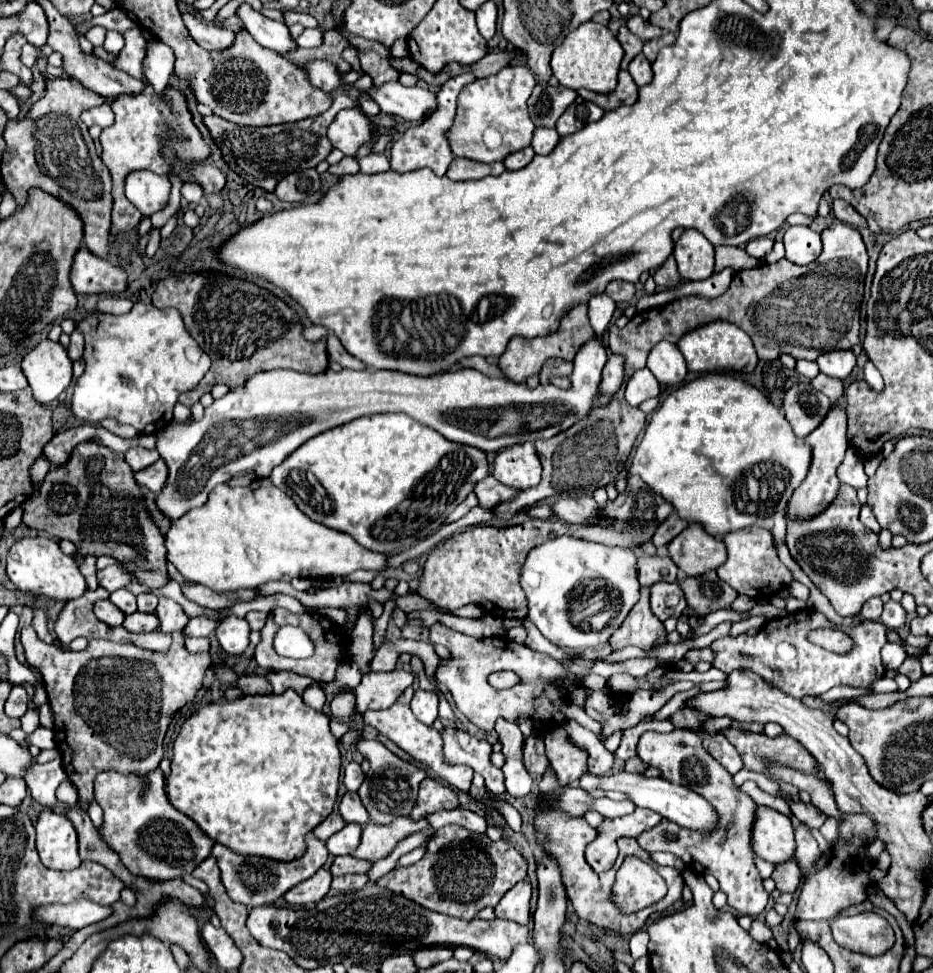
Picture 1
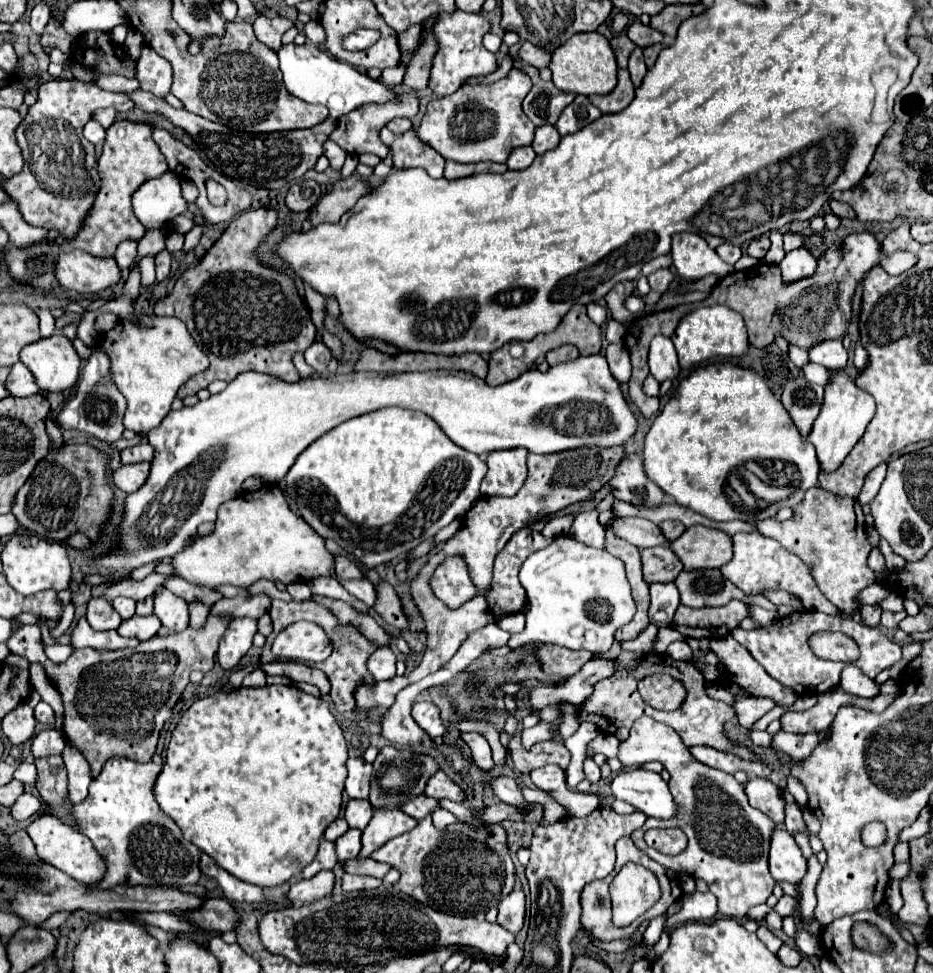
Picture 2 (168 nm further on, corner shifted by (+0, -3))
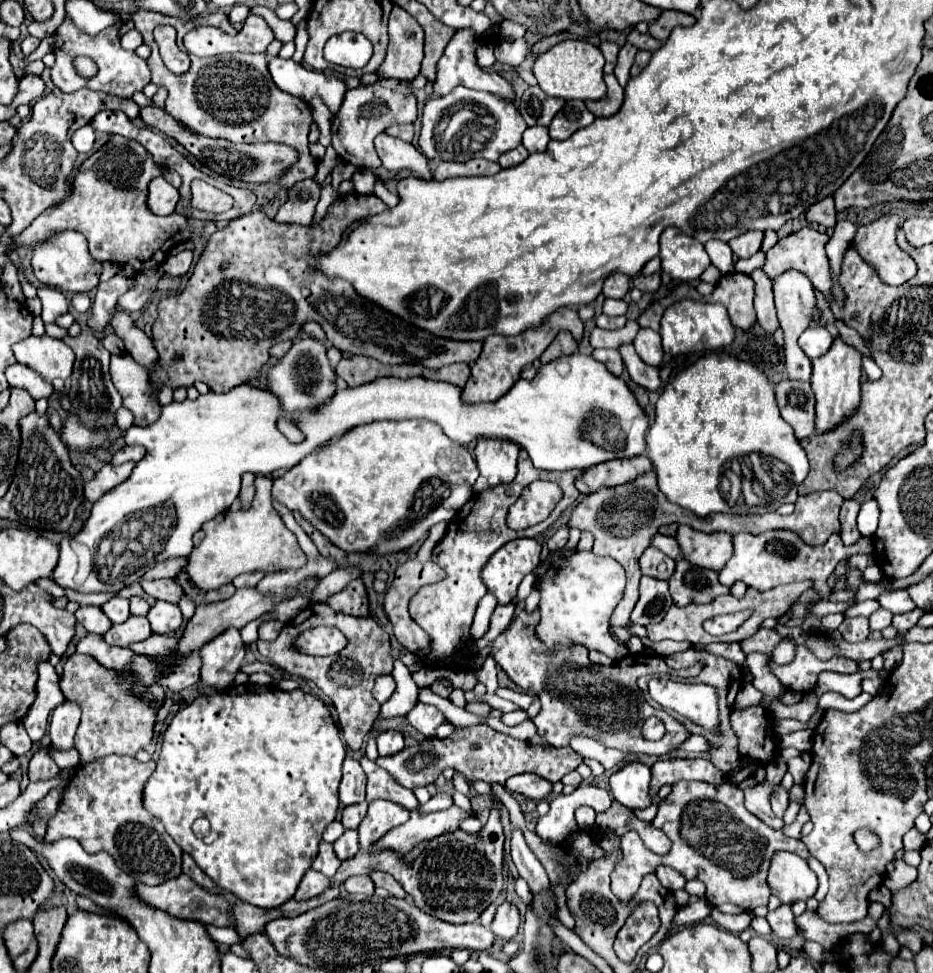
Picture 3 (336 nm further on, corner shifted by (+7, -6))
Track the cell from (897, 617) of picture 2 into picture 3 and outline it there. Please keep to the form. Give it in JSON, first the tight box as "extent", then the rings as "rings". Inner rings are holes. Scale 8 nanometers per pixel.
{"extent":[870,609,892,631],"rings":[[[878,609],[876,613],[870,615],[870,631],[882,631],[888,625],[892,625],[892,613],[886,609]]]}

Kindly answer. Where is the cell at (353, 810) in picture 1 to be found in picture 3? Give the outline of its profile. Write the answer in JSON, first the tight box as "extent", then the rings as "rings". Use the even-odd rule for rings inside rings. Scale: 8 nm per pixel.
{"extent":[342,803,368,829],"rings":[[[358,803],[358,805],[352,805],[352,807],[344,807],[342,809],[342,825],[346,829],[358,829],[358,825],[362,823],[362,819],[366,815],[366,809],[368,809],[368,803]]]}

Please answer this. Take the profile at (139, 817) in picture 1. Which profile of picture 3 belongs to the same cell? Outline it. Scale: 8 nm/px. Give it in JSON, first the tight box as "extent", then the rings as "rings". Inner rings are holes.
{"extent":[44,755,182,885],"rings":[[[122,755],[78,765],[66,787],[60,811],[48,821],[44,841],[74,837],[88,853],[106,851],[124,873],[144,885],[160,885],[182,875],[182,849],[166,833],[164,825],[142,807],[142,789],[154,767],[154,761],[140,763]]]}

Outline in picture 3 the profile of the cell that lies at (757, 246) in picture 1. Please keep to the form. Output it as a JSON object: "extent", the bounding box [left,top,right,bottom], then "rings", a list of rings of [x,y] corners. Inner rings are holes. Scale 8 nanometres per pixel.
{"extent":[728,231,762,259],"rings":[[[746,231],[744,235],[740,235],[740,239],[732,239],[728,245],[730,245],[732,251],[736,253],[736,257],[748,259],[748,257],[752,257],[756,251],[760,251],[762,233],[760,233],[760,231]]]}

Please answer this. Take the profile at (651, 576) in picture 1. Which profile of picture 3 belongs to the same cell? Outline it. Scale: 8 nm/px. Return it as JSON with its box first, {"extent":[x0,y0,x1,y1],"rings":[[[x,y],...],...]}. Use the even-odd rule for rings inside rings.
{"extent":[640,547,676,579],"rings":[[[648,547],[642,553],[642,557],[640,557],[640,569],[642,569],[642,573],[648,575],[648,577],[654,577],[654,579],[670,579],[672,573],[674,573],[674,567],[676,567],[674,559],[670,559],[668,555],[664,555],[662,551],[658,551],[654,547]],[[660,563],[664,563],[668,567],[666,573],[660,573],[658,571],[658,565]]]}

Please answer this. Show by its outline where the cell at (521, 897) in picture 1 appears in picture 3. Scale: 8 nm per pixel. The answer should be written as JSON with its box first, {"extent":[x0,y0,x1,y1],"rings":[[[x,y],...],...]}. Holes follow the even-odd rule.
{"extent":[492,901,520,941],"rings":[[[508,901],[500,903],[496,909],[496,915],[494,915],[494,921],[492,921],[492,933],[496,937],[508,941],[516,935],[518,925],[520,925],[520,915],[518,915],[516,905],[512,905]]]}

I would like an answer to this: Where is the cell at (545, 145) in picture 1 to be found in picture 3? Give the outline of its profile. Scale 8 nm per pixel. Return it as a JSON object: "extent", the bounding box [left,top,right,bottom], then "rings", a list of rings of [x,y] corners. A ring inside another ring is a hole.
{"extent":[522,127,550,153],"rings":[[[528,127],[528,129],[524,131],[524,137],[522,137],[522,145],[524,145],[530,153],[546,151],[548,141],[550,141],[548,127]]]}

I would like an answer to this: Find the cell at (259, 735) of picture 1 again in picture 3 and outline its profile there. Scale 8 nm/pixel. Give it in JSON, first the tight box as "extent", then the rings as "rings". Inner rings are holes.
{"extent":[144,683,346,909],"rings":[[[254,683],[236,685],[236,687],[230,687],[228,691],[220,691],[220,693],[210,695],[210,697],[200,695],[174,715],[168,729],[164,731],[164,743],[162,743],[162,749],[160,749],[156,771],[150,775],[150,779],[146,781],[146,787],[144,787],[144,807],[164,823],[166,833],[182,847],[182,851],[192,855],[192,859],[198,863],[198,867],[208,877],[212,877],[222,889],[232,891],[238,899],[252,903],[256,907],[264,907],[264,909],[280,907],[284,901],[292,899],[292,895],[296,893],[296,887],[298,887],[302,875],[310,869],[314,857],[318,855],[318,843],[322,839],[322,831],[336,817],[336,811],[338,811],[338,805],[340,805],[338,785],[340,785],[340,779],[342,779],[344,757],[346,757],[346,749],[344,749],[344,743],[338,737],[338,729],[332,721],[332,715],[328,711],[328,707],[318,697],[308,695],[302,689],[282,691],[274,685],[266,685],[266,687],[260,687],[260,685],[254,685]],[[198,817],[206,817],[210,821],[212,829],[218,831],[218,839],[214,843],[206,845],[202,839],[198,839],[192,833],[192,823]]]}

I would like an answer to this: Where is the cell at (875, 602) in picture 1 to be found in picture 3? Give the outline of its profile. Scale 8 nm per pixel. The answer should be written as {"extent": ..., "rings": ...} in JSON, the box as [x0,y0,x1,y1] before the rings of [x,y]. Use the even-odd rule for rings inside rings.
{"extent":[838,617,870,643],"rings":[[[852,617],[852,619],[844,619],[842,625],[838,627],[838,631],[842,633],[842,637],[848,641],[848,643],[858,643],[858,641],[864,641],[870,633],[868,629],[868,619],[866,617]]]}

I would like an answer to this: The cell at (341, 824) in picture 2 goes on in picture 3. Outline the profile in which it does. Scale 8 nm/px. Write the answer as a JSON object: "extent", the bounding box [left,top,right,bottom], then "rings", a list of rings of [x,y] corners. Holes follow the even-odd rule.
{"extent":[322,819,344,843],"rings":[[[336,819],[336,821],[332,821],[332,823],[326,827],[322,839],[324,839],[326,843],[334,843],[342,833],[344,833],[344,827],[342,827],[342,823]]]}

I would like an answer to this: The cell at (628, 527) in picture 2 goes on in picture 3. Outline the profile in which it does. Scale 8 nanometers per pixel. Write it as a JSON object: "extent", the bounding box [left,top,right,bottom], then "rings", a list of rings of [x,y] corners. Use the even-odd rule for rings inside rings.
{"extent":[650,533,680,559],"rings":[[[656,533],[656,535],[652,537],[652,543],[650,543],[650,545],[656,547],[656,549],[660,549],[662,553],[670,555],[672,559],[680,559],[680,549],[678,549],[678,543],[676,543],[674,537],[664,537],[664,535]]]}

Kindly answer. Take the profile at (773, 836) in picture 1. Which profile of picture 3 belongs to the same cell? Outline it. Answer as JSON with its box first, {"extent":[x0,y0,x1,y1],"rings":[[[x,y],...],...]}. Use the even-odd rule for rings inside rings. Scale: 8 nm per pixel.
{"extent":[768,851,818,903],"rings":[[[776,851],[768,871],[768,885],[772,895],[782,903],[794,903],[798,899],[808,899],[816,893],[818,881],[816,873],[808,863],[790,851]]]}

